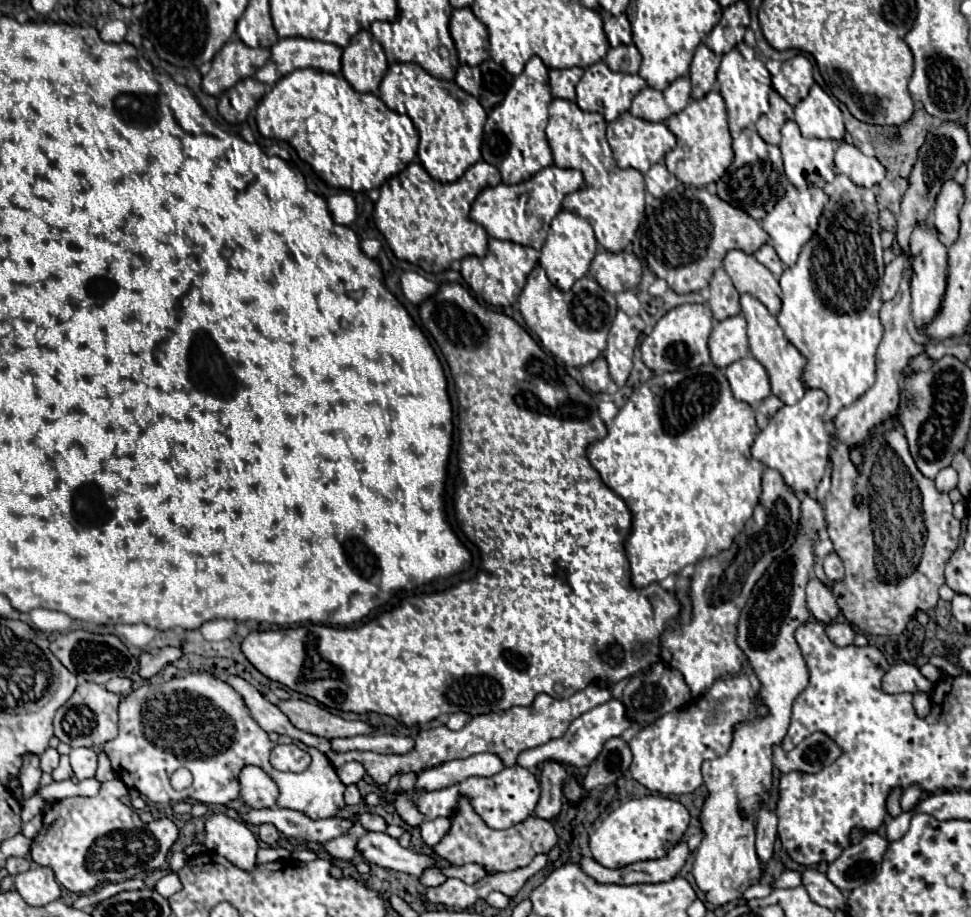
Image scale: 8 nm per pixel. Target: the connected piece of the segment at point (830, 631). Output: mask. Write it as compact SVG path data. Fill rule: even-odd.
M830 622L826 624L826 634L836 646L848 646L854 640L854 628L848 622Z

